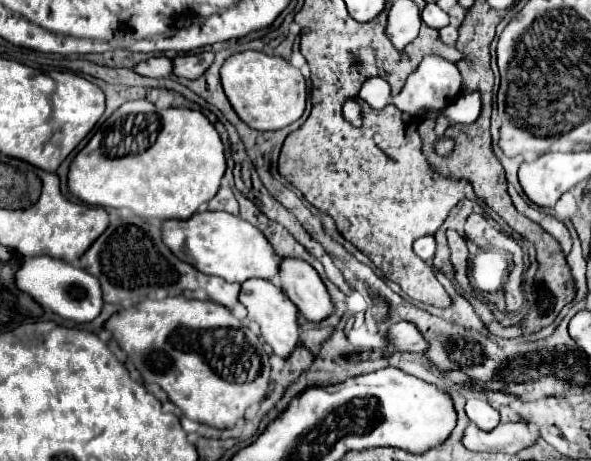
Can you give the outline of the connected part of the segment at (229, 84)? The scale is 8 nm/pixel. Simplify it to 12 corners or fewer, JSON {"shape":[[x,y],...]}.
{"shape":[[233,54],[221,84],[253,130],[305,112],[305,78],[279,56]]}

